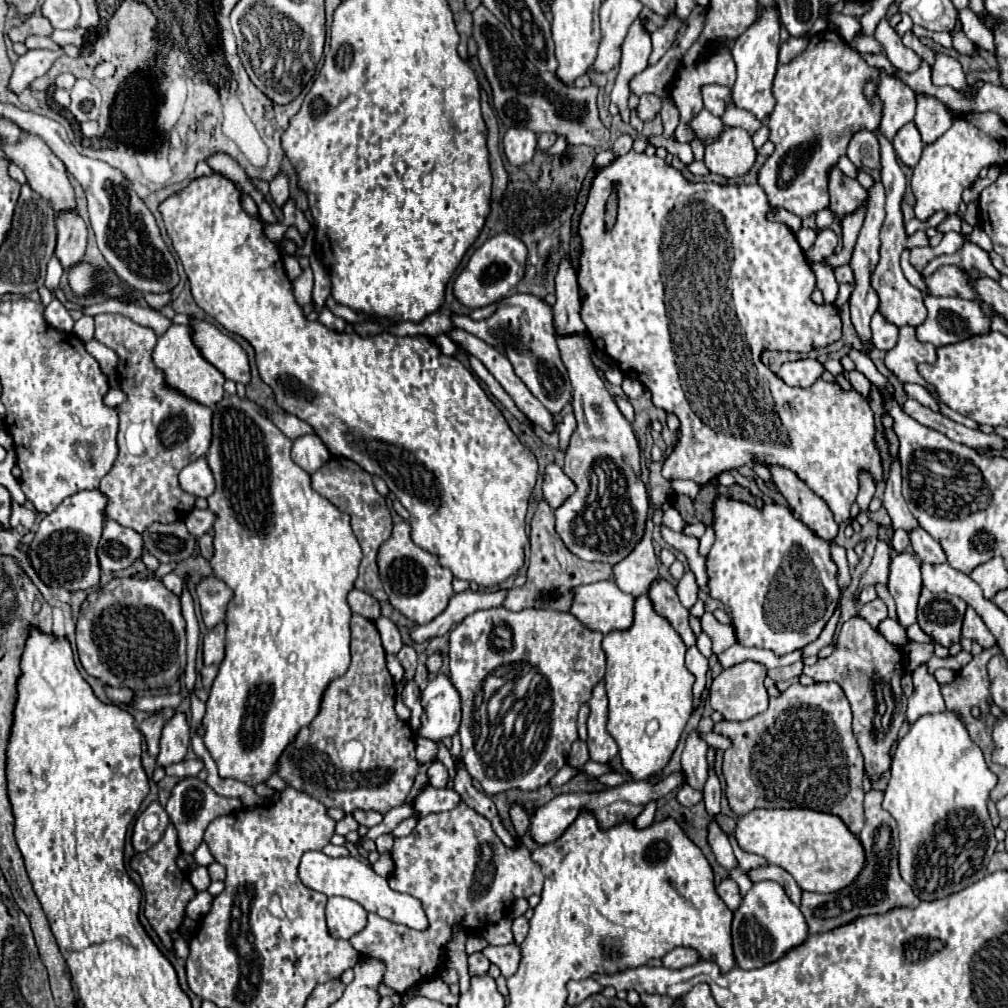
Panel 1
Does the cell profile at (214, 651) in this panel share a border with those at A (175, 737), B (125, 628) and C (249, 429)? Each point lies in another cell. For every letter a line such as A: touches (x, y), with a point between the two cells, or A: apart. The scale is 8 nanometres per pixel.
A: apart
B: apart
C: touches (224, 643)

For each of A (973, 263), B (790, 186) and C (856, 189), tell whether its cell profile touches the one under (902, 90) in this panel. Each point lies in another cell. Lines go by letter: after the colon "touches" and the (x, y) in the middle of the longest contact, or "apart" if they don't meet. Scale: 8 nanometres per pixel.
A: apart
B: touches (881, 109)
C: apart

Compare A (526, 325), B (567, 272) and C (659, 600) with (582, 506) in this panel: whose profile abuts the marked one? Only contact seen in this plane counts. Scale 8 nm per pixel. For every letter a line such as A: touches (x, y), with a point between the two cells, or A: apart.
A: touches (564, 365)
B: touches (569, 334)
C: apart

